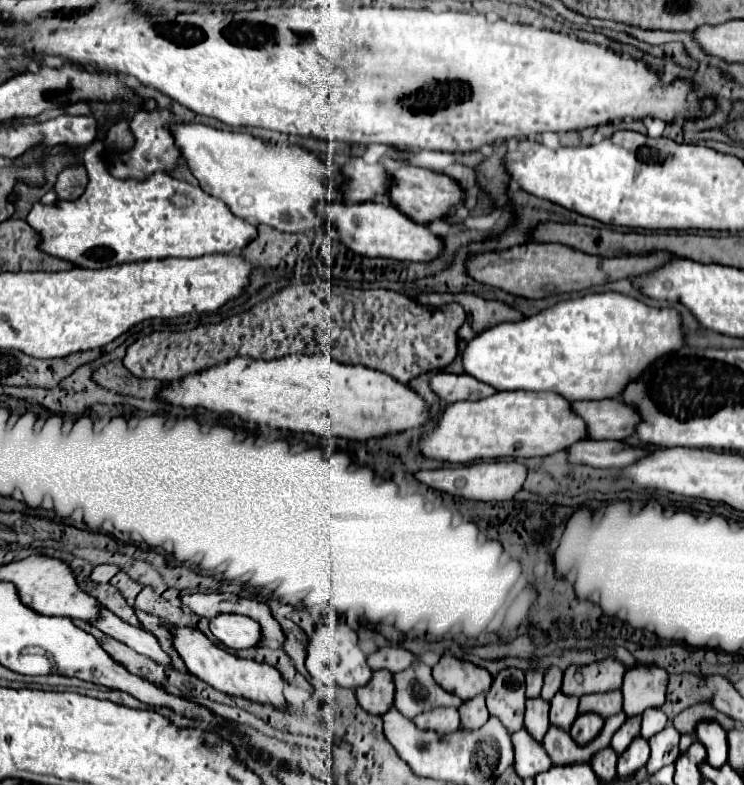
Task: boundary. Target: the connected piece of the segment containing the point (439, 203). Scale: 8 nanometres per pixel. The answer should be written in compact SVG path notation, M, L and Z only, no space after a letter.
M403 165L399 171L393 173L393 185L389 191L389 201L417 223L433 223L433 221L447 217L451 213L451 209L461 205L465 201L465 195L461 191L459 183L447 175L433 173L429 169Z

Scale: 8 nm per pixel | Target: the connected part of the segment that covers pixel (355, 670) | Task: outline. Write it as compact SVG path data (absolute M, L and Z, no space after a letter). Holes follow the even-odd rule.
M317 625L313 629L313 633L309 635L305 665L307 665L307 671L311 673L313 679L319 679L319 681L323 681L327 685L329 685L329 677L331 677L341 687L357 689L357 687L365 685L365 683L369 683L369 679L371 679L371 669L365 663L365 653L357 645L357 635L347 625L337 625L337 627ZM349 637L351 637L351 659L347 655L347 641L349 641Z

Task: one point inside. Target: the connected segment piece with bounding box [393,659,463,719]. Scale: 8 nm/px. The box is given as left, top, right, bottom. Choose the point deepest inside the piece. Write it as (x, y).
(415, 690)

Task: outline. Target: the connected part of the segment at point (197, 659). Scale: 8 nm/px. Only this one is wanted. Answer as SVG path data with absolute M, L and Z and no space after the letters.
M167 623L167 629L173 635L175 651L185 661L187 671L191 675L195 675L197 679L209 683L211 687L215 687L217 691L223 691L227 695L237 695L237 697L245 697L245 699L251 699L257 703L269 703L275 707L285 707L285 697L283 697L285 681L283 681L281 673L277 669L273 669L271 665L235 657L235 655L223 651L221 647L213 645L199 629L177 627L171 623Z

